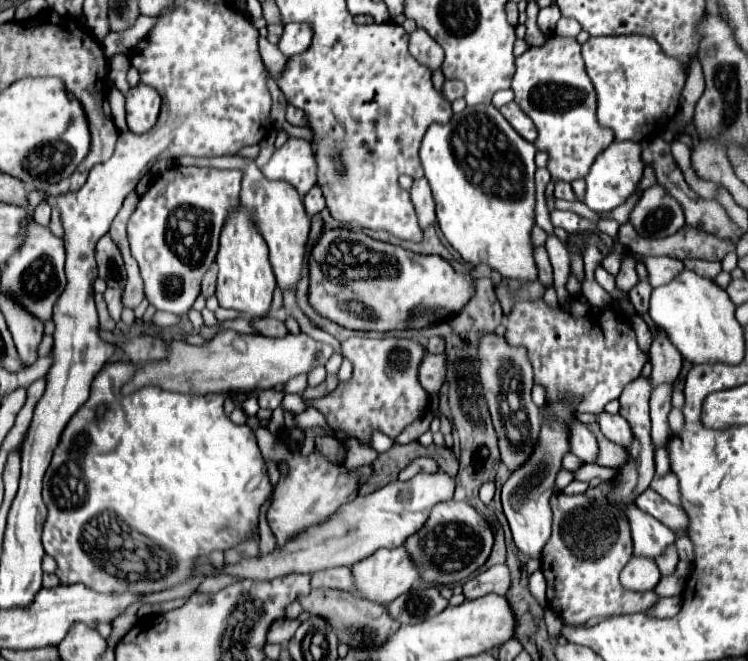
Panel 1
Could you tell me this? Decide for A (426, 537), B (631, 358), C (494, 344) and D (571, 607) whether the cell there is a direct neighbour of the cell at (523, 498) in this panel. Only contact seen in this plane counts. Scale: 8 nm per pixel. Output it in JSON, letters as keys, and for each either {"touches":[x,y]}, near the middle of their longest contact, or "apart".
{"A":"apart","B":{"touches":[565,401]},"C":{"touches":[532,451]},"D":{"touches":[550,525]}}

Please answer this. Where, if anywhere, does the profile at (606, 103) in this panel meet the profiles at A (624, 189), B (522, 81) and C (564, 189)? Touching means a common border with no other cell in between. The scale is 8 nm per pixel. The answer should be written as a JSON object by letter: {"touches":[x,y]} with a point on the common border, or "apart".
{"A":{"touches":[626,140]},"B":{"touches":[595,95]},"C":"apart"}

